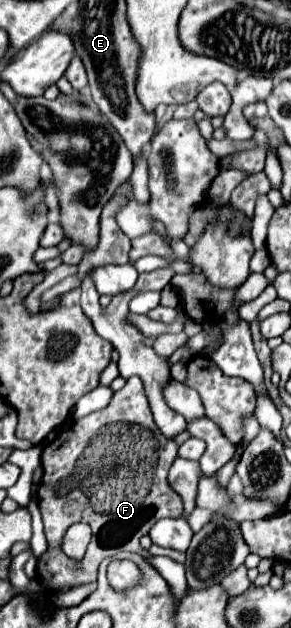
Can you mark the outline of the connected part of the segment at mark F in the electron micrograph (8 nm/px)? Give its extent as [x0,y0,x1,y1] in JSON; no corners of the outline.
[36,377,182,593]

